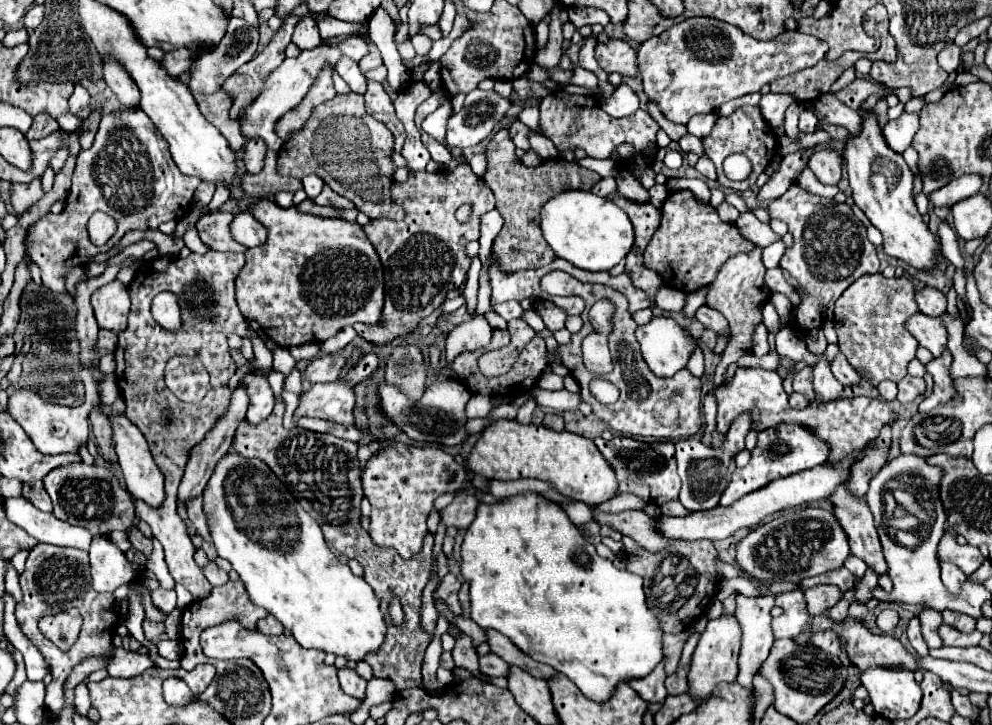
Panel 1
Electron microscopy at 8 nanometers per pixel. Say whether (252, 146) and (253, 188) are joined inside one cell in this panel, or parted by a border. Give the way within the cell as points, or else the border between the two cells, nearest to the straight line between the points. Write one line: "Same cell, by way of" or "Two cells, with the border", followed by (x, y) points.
Two cells, with the border (247, 173), (258, 174), (260, 173), (260, 171), (262, 171), (262, 169), (264, 168), (264, 161), (267, 148)

